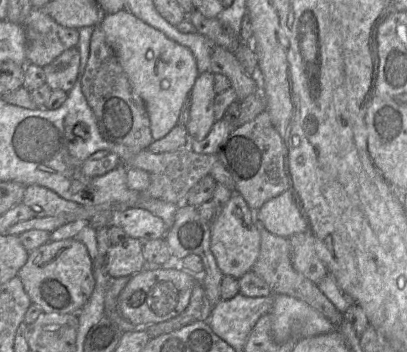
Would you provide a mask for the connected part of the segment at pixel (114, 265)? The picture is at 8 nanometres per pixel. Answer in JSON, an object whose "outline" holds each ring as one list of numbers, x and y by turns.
{"outline":[[127,237,107,250,106,272,110,278,131,277,146,266,143,242,136,238]]}

